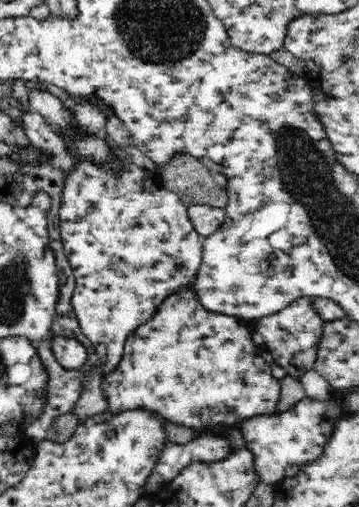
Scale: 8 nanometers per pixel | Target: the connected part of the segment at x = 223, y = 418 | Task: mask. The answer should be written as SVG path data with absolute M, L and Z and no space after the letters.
M190 288L188 291L180 292L176 296L170 296L168 300L159 307L159 311L152 317L150 321L143 323L137 327L132 334L130 334L124 341L122 353L120 353L120 361L116 363L114 369L108 369L100 377L101 393L105 398L106 413L118 417L122 413L130 413L136 411L144 411L146 413L154 413L164 423L176 425L184 428L190 428L196 432L204 429L212 429L216 426L223 429L230 427L240 427L247 423L247 421L254 420L256 417L280 417L280 401L282 401L282 379L277 379L272 375L269 363L260 354L260 346L256 345L252 340L252 334L244 325L244 321L236 318L235 316L227 316L224 314L211 314L208 310L204 309L198 298L196 297L195 290Z

